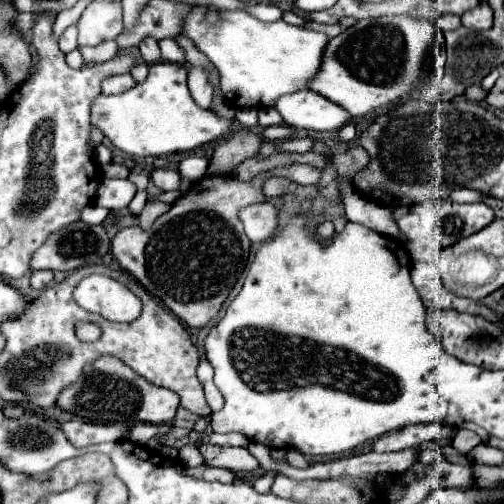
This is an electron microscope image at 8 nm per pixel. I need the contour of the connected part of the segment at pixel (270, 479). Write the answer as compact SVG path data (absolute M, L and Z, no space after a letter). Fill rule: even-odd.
M269 473L265 474L256 479L253 484L253 488L260 494L269 493L274 482L274 478L275 477Z

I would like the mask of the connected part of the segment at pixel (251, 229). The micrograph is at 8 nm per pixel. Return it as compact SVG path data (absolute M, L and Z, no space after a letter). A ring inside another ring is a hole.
M256 203L240 209L240 221L252 243L264 243L276 231L278 209L270 203Z

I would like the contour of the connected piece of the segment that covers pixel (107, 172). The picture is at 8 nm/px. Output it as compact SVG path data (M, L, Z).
M108 163L108 165L102 165L102 173L104 177L118 177L118 179L126 179L128 177L128 169L120 163Z

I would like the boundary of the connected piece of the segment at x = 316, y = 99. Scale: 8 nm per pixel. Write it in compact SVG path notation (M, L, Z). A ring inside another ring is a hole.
M310 89L280 97L274 107L280 111L286 125L306 131L338 131L352 119L344 107Z

